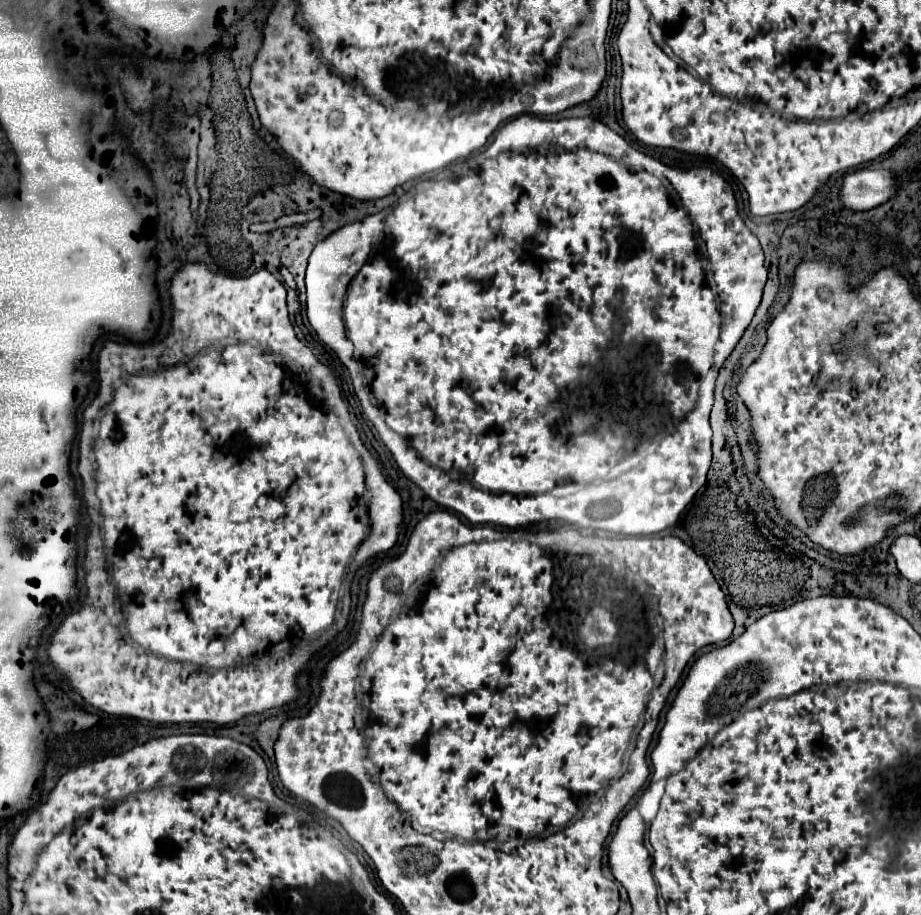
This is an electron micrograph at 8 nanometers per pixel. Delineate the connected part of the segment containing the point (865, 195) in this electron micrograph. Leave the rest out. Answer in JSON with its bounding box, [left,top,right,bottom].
[840,170,894,212]

